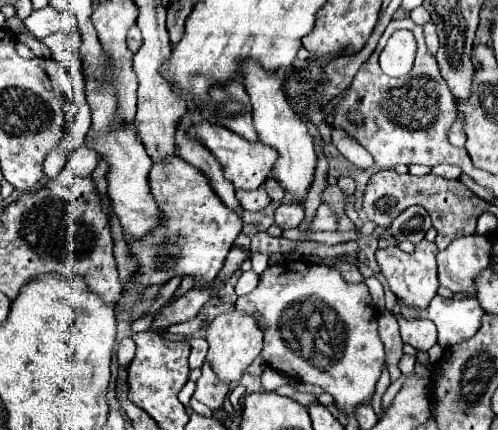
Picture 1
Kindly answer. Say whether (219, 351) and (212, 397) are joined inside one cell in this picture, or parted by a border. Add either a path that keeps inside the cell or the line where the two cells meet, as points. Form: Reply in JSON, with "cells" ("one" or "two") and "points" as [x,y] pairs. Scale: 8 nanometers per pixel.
{"cells":"two","points":[[206,364],[210,365],[210,368],[213,370],[213,373],[216,374],[216,376],[218,376],[220,382],[223,382],[223,385],[231,386]]}

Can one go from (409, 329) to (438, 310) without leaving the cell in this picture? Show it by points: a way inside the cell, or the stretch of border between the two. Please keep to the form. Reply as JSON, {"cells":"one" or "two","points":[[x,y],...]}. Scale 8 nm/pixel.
{"cells":"two","points":[[414,318],[424,317],[434,322],[435,329],[437,329],[437,343]]}

